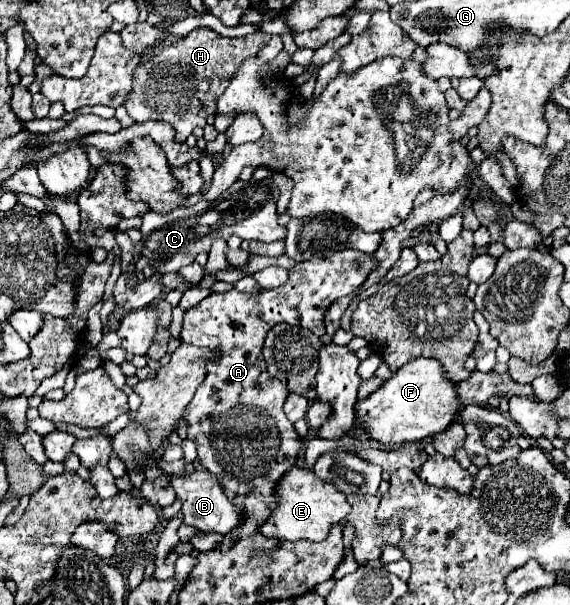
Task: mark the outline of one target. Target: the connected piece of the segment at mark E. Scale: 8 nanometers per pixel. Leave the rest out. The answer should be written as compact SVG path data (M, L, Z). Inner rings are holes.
M298 465L290 467L280 477L274 489L274 497L276 497L276 507L270 511L270 517L258 527L258 531L264 537L288 539L288 541L298 541L298 539L322 541L328 535L330 527L334 523L344 521L344 517L350 513L350 505L342 491L338 491L332 483L318 479L314 471L302 469Z

